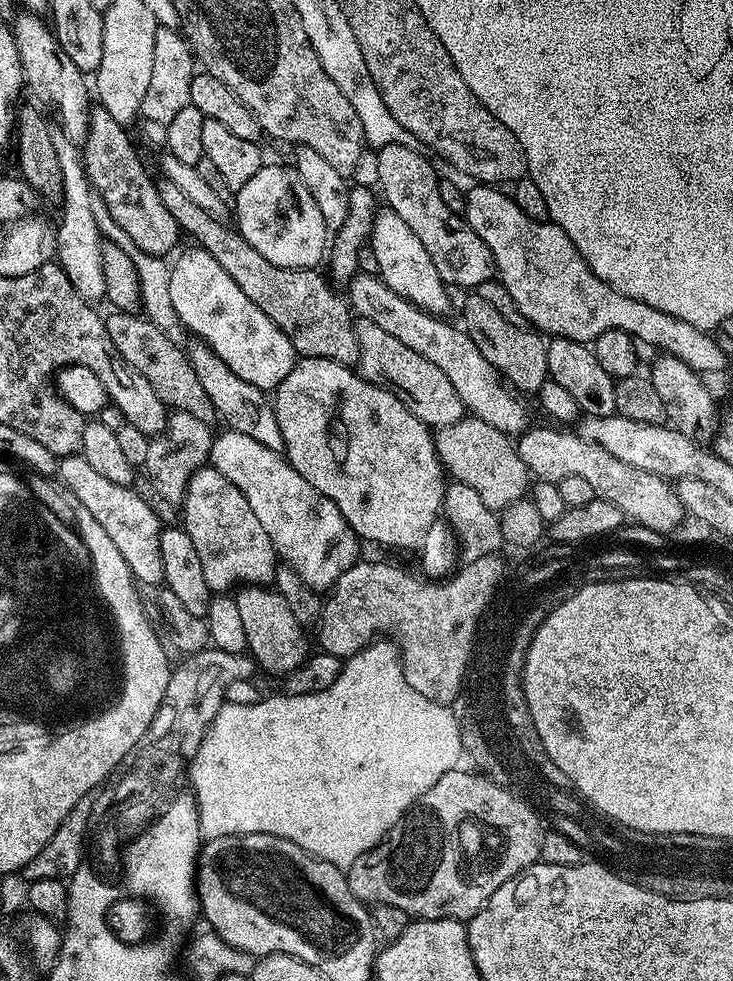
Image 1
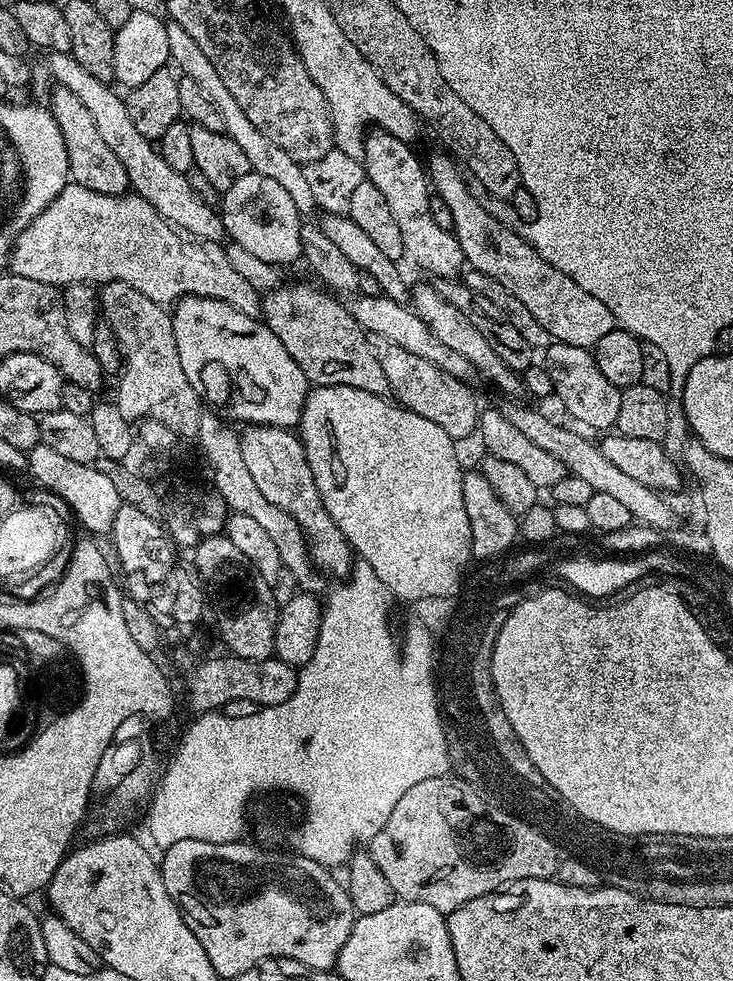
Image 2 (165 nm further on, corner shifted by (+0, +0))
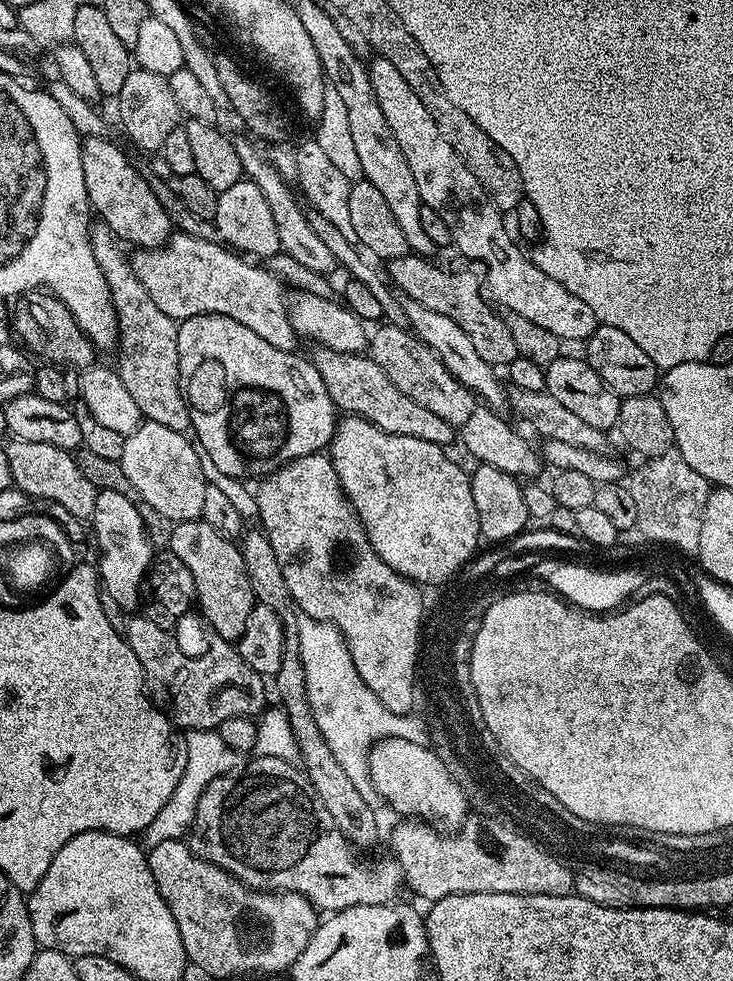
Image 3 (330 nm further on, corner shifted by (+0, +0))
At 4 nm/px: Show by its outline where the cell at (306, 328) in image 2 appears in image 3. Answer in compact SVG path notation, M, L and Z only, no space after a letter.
M317 347L316 353L310 356L312 364L322 374L322 382L326 382L326 390L341 413L361 416L374 426L386 430L386 434L406 434L414 438L426 438L426 442L434 442L448 446L454 440L453 425L442 422L438 414L426 410L426 406L418 406L414 398L406 398L390 378L367 355L355 352L339 352L329 348Z

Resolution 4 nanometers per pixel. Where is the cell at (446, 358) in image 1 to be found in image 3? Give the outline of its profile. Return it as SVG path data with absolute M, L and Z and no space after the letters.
M235 135L232 145L238 153L238 158L242 161L245 177L252 180L256 186L266 194L266 202L270 202L270 210L274 214L274 222L278 226L278 242L282 252L290 255L297 262L302 262L307 269L323 274L331 274L338 265L334 254L329 247L322 242L321 238L315 234L313 226L308 221L309 213L305 205L296 201L296 196L288 186L289 181L281 175L275 165L264 155L258 152L257 148L246 138Z

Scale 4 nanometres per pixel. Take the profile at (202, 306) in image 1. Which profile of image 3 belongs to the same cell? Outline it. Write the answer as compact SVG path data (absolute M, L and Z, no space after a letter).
M218 314L179 321L176 337L180 378L192 411L191 431L196 432L195 439L206 448L218 470L232 477L263 478L282 462L324 452L332 443L338 409L311 359L303 360L295 351L278 350L278 346L270 346L266 338L258 338L242 322Z

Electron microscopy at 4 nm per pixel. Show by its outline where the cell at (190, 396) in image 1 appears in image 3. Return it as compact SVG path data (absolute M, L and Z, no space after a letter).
M33 290L19 297L15 304L10 318L13 331L15 333L22 331L25 344L32 351L44 357L42 359L57 366L74 364L80 370L85 370L95 363L96 349L92 341L78 326L69 308L56 296L42 290Z

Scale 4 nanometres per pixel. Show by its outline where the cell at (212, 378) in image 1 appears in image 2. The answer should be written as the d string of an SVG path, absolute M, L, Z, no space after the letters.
M250 424L239 433L239 440L243 461L246 462L255 485L262 490L263 497L290 514L293 521L304 530L304 536L310 545L311 559L316 559L315 567L329 577L347 577L354 563L352 547L348 545L348 539L342 534L342 530L334 526L334 518L326 514L299 435L286 428Z

